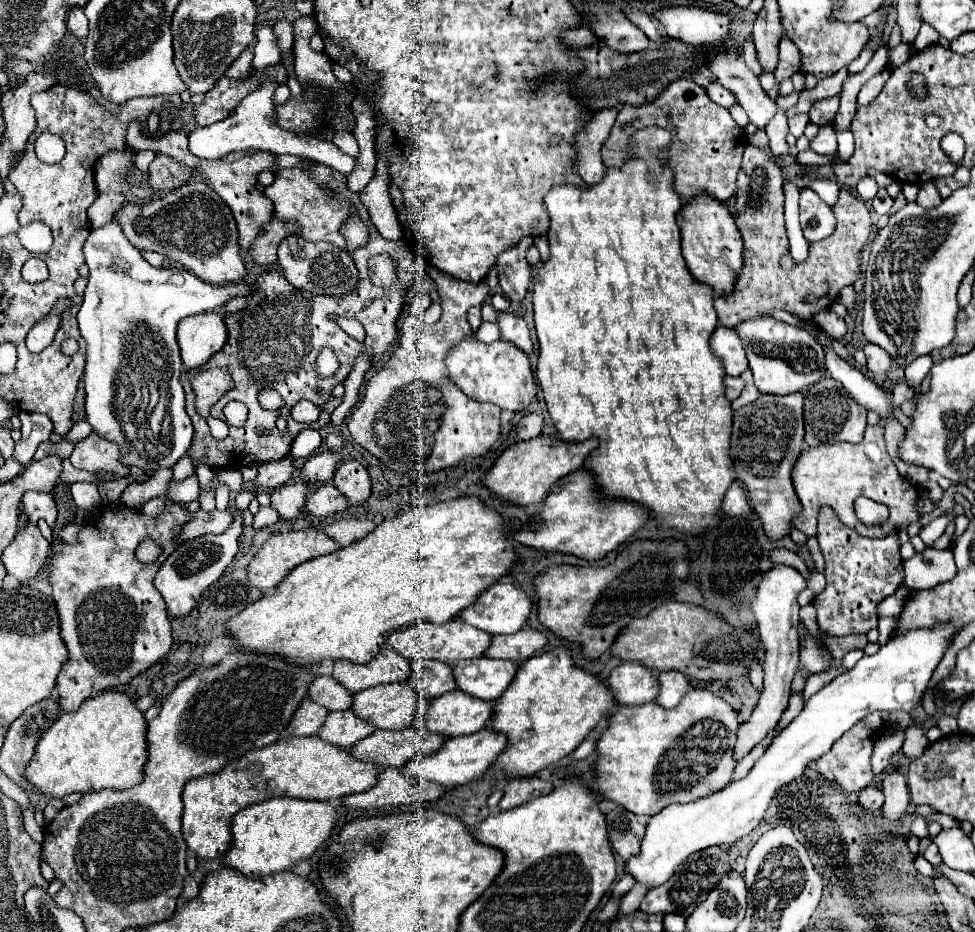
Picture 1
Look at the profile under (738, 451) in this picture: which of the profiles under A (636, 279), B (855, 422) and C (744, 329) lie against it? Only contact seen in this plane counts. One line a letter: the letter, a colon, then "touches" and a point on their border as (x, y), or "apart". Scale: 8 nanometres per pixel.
A: touches (729, 448)
B: touches (803, 420)
C: touches (781, 394)

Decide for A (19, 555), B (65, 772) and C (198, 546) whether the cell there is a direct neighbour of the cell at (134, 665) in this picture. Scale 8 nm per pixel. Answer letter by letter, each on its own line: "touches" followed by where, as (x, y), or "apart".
A: touches (48, 557)
B: touches (84, 701)
C: touches (155, 575)

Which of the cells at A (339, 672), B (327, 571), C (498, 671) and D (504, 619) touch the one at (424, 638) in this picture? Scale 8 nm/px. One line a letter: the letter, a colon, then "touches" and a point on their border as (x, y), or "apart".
A: touches (398, 653)
B: touches (429, 622)
C: touches (467, 659)
D: touches (474, 626)

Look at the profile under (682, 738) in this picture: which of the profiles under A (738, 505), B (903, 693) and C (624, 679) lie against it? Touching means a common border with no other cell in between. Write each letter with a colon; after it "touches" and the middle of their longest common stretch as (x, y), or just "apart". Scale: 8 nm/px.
A: apart
B: touches (692, 800)
C: touches (636, 705)

